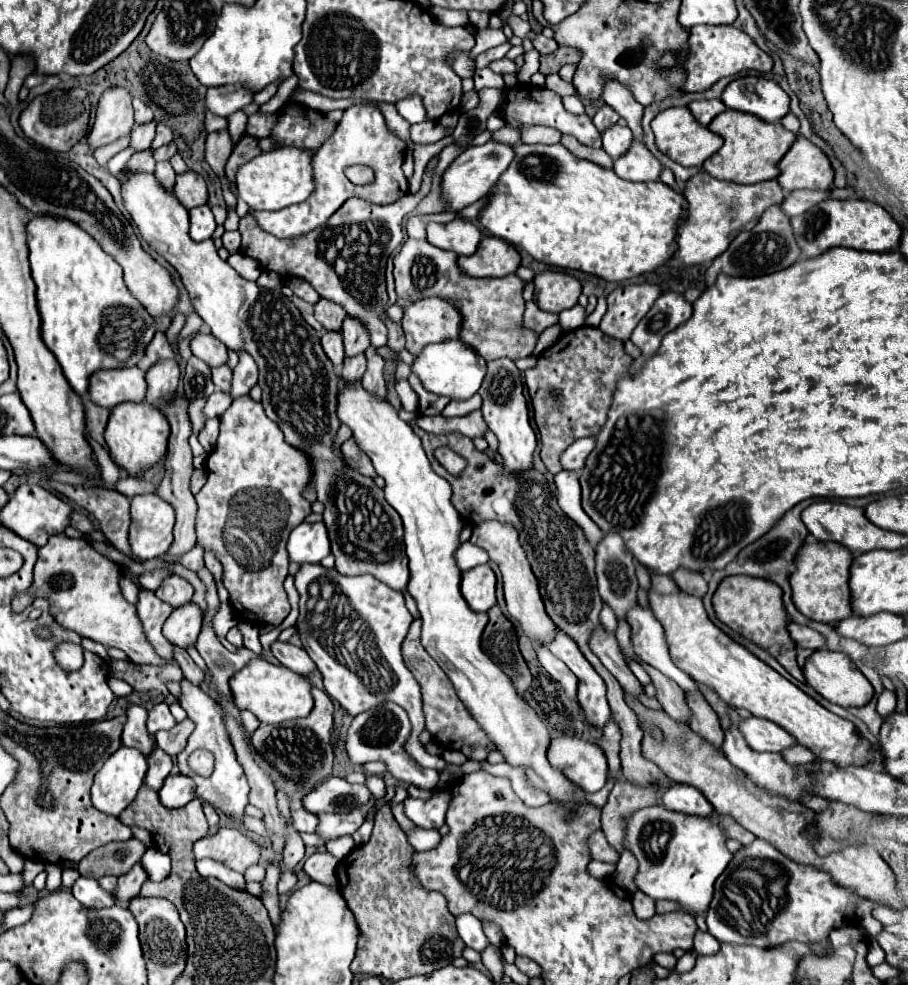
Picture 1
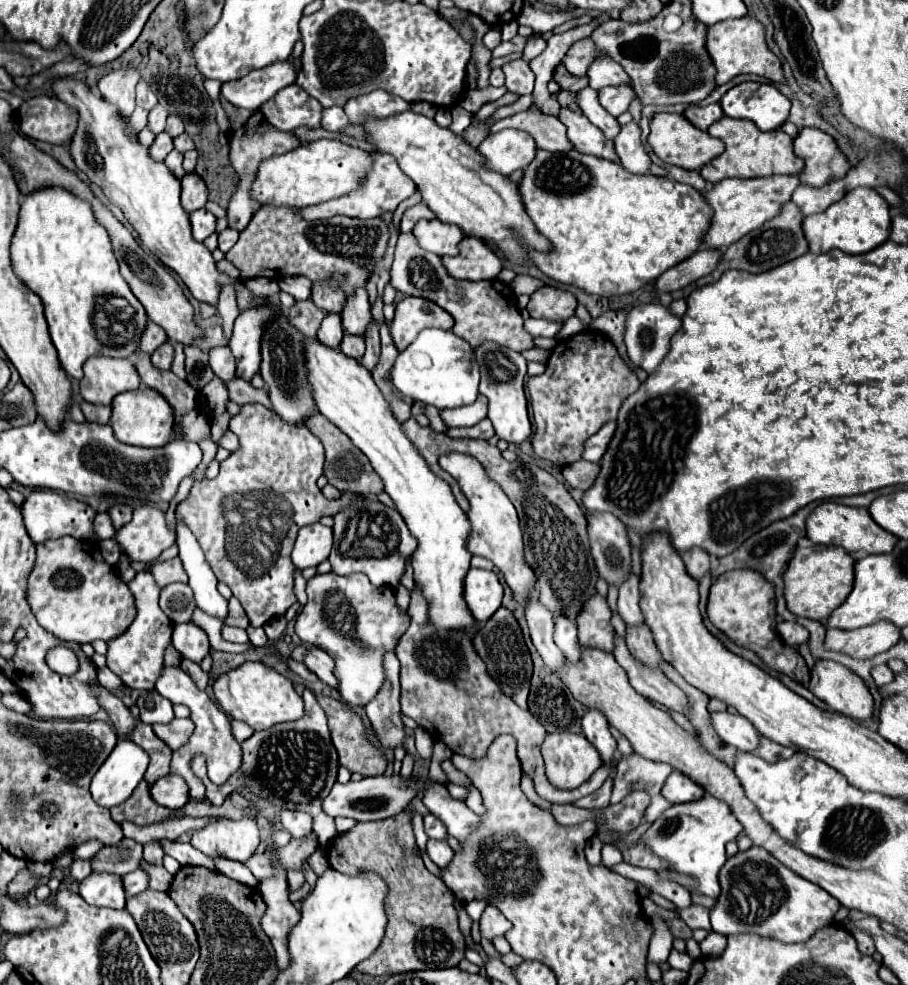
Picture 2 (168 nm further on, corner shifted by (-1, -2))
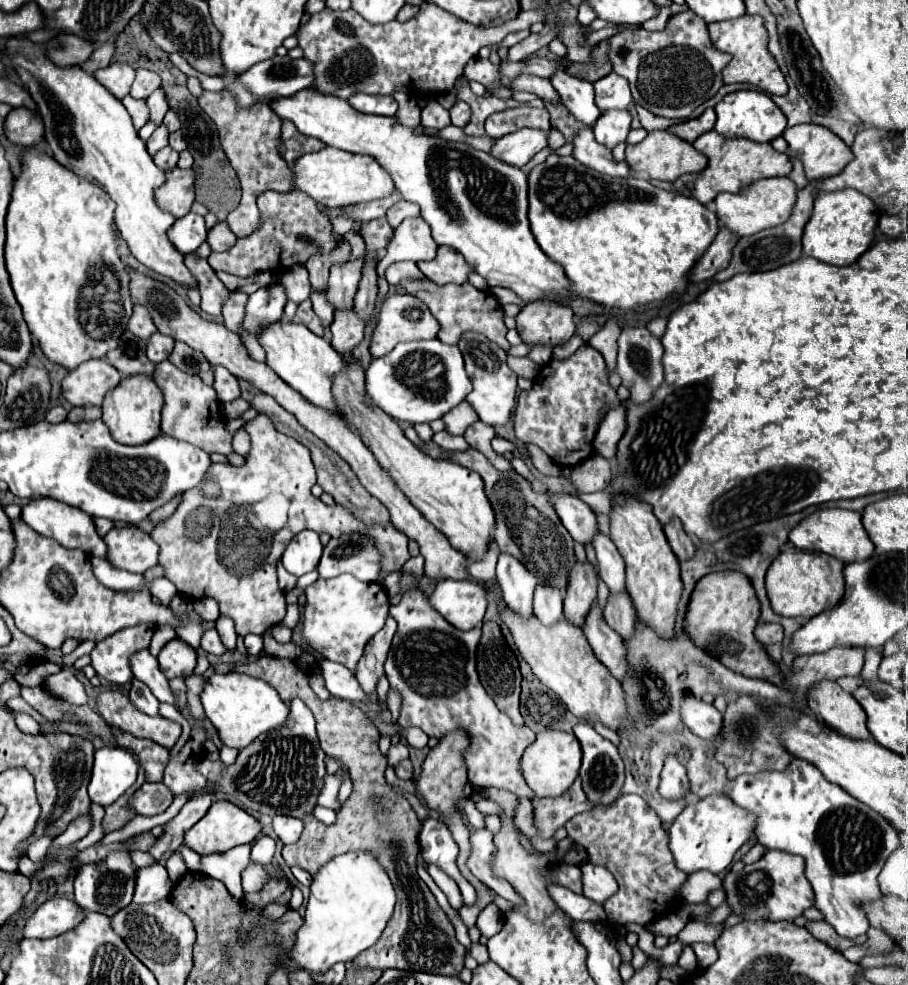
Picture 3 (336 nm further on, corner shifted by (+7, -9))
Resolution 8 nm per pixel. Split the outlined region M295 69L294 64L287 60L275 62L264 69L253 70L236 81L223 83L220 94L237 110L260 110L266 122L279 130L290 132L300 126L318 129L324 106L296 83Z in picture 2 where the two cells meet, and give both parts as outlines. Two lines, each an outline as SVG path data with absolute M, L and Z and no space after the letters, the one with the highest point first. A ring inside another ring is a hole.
M287 60L275 62L236 81L223 83L220 94L237 110L255 111L279 90L296 83L295 69L294 64Z
M292 83L279 90L258 110L270 125L290 132L300 126L306 126L309 129L320 128L323 108L321 102L313 99L297 83Z

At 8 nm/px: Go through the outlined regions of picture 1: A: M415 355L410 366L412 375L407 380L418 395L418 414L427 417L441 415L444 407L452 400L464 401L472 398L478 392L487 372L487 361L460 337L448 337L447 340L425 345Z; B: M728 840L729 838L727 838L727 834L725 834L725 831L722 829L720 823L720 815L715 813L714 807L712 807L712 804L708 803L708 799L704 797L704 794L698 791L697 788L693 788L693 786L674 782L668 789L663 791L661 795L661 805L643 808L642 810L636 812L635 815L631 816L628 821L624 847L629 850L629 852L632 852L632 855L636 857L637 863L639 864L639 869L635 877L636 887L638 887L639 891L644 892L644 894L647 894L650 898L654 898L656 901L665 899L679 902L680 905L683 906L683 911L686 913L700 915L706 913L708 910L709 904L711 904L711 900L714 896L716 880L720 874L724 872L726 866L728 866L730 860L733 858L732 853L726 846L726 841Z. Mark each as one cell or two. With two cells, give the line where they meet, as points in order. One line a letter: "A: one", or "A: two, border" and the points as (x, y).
A: two, border (412, 375), (419, 380), (425, 389), (435, 395), (443, 395), (451, 400)
B: two, border (661, 805), (668, 809), (695, 815), (714, 813)

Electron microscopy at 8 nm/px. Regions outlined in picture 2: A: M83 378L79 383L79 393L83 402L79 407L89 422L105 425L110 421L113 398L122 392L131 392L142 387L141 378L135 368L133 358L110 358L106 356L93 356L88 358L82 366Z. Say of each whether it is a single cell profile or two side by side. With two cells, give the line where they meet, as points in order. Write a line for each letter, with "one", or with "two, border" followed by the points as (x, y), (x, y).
A: two, border (83, 401), (86, 400), (91, 403), (110, 406)

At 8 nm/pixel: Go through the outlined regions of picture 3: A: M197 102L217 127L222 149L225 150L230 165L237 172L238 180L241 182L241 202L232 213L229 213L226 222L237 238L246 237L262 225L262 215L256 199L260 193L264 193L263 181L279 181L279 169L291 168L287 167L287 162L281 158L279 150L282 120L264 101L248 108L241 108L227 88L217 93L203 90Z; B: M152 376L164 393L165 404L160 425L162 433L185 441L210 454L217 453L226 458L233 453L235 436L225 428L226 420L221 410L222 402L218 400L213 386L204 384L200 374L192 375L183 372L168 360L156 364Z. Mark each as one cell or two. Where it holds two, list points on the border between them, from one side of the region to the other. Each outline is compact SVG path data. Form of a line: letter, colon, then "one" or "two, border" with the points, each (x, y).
A: one
B: one

